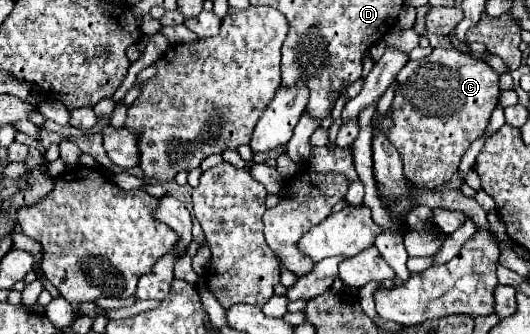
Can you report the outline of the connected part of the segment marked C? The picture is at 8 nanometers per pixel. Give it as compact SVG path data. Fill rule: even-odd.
M435 48L425 60L409 60L397 74L395 98L391 104L393 128L389 130L389 142L397 148L405 178L419 188L439 188L451 180L457 172L461 156L467 152L473 140L477 140L491 118L493 108L499 102L499 76L485 62L461 54L457 48Z

